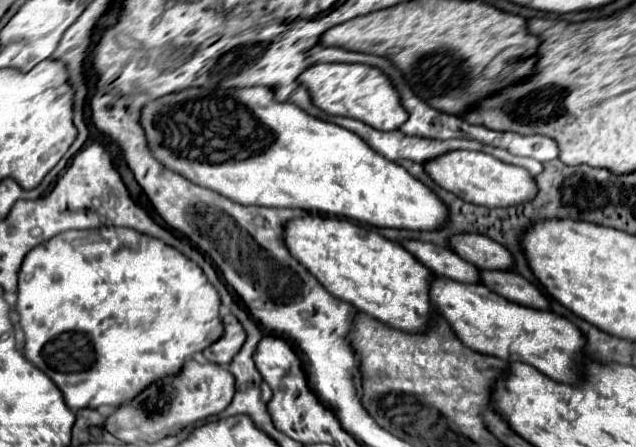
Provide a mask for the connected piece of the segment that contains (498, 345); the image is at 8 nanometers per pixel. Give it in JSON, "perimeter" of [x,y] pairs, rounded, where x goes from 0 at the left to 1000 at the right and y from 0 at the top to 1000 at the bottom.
{"perimeter":[[[681,615],[675,664],[684,696],[703,714],[734,776],[763,794],[778,794],[791,808],[819,808],[838,817],[873,852],[904,857],[910,848],[907,830],[901,830],[901,803],[917,790],[920,754],[895,714],[869,696],[844,696],[838,687],[807,678],[769,651],[759,633],[725,633],[693,615]]]}

